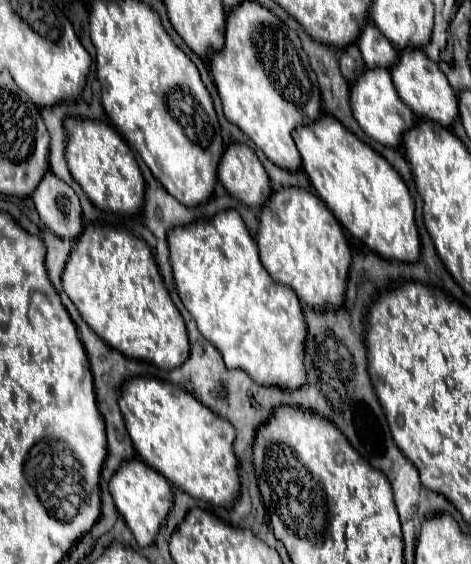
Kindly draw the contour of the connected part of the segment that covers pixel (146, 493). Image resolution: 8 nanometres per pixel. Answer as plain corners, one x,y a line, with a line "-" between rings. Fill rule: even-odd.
133,458
133,460
125,460
119,466
119,470
113,474
113,478
109,482
109,492
111,492
111,498
113,498
119,514
125,518
127,526
131,528
137,544
139,546
153,544
153,540
173,504
173,494
171,494
169,482
157,470
147,466
143,460

